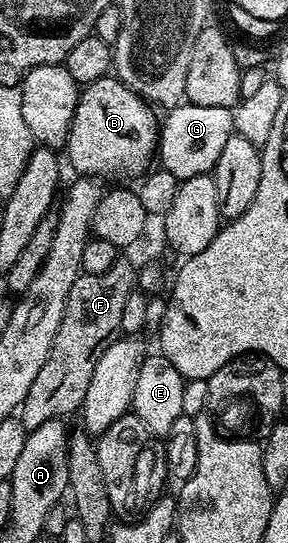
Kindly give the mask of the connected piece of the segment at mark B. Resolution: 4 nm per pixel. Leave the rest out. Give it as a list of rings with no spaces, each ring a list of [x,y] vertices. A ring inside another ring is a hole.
[[[110,74],[95,82],[84,85],[77,97],[75,118],[69,131],[69,164],[81,178],[106,178],[105,176],[134,176],[142,173],[154,163],[155,153],[159,148],[159,116],[139,94],[135,94],[116,75]]]

